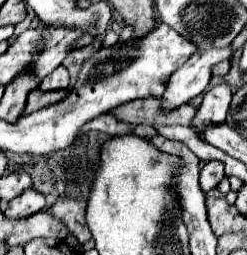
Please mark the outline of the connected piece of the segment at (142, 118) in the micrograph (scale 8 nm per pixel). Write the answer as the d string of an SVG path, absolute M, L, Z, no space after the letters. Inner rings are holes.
M143 98L133 100L131 104L123 104L115 110L111 110L119 120L131 122L131 124L149 124L149 126L191 126L195 108L191 104L183 104L175 110L163 110L159 98Z

